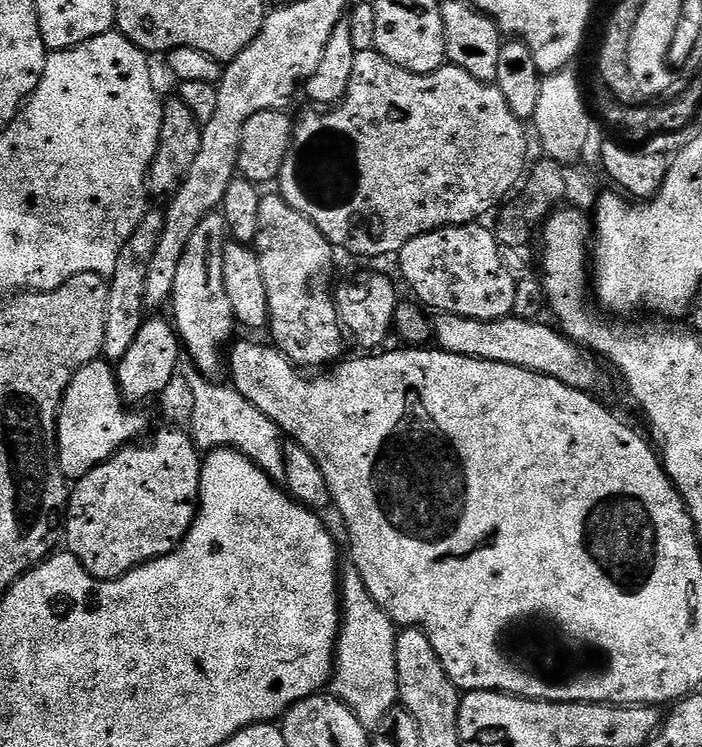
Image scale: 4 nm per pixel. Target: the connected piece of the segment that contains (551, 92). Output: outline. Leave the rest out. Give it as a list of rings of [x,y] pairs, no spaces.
[[[565,70],[545,75],[542,79],[542,94],[538,98],[538,110],[532,115],[532,122],[538,126],[542,136],[545,153],[561,166],[577,163],[588,144],[588,135],[592,132],[592,120],[588,117],[588,108],[584,105],[584,96],[580,93],[580,80]]]

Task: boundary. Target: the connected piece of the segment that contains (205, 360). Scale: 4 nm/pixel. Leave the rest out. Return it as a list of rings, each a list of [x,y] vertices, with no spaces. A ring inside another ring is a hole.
[[[219,211],[211,212],[194,235],[190,246],[182,254],[178,275],[174,278],[174,290],[170,301],[171,319],[176,335],[180,337],[186,356],[196,363],[199,375],[220,378],[226,372],[226,349],[233,343],[232,331],[238,328],[236,315],[226,298],[226,278],[222,278],[222,258],[224,248],[230,243],[228,224]]]

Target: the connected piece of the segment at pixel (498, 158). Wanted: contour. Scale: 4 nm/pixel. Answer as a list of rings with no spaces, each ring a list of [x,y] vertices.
[[[358,52],[354,58],[354,74],[350,78],[350,86],[346,90],[344,99],[331,110],[312,110],[301,120],[295,121],[292,130],[292,145],[286,154],[286,162],[282,166],[278,177],[279,195],[283,196],[285,202],[294,206],[318,230],[322,230],[324,237],[337,249],[345,248],[356,256],[388,256],[399,254],[402,246],[410,242],[410,238],[418,238],[418,234],[433,232],[439,228],[449,228],[452,224],[475,224],[484,216],[503,196],[512,192],[516,183],[523,181],[526,169],[529,167],[526,148],[526,134],[524,123],[517,118],[506,106],[506,98],[502,98],[502,90],[496,88],[495,83],[483,84],[474,78],[474,74],[466,74],[458,66],[445,63],[443,68],[423,76],[414,74],[400,68],[394,62],[390,62],[381,52]]]

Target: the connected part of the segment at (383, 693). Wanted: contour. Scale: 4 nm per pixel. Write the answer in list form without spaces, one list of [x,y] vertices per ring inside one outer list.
[[[355,567],[343,569],[340,582],[342,623],[340,639],[336,641],[336,655],[330,681],[331,691],[337,700],[354,713],[358,722],[374,730],[391,708],[397,707],[400,699],[400,679],[396,669],[397,625],[370,598],[370,590],[356,573]]]

